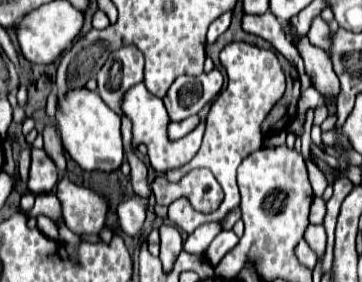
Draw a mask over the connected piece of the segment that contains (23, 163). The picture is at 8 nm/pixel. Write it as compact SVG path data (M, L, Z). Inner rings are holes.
M25 148L25 150L21 150L19 160L17 160L17 170L19 170L21 182L27 182L27 176L29 176L29 164L31 164L31 156L29 156L29 148Z

